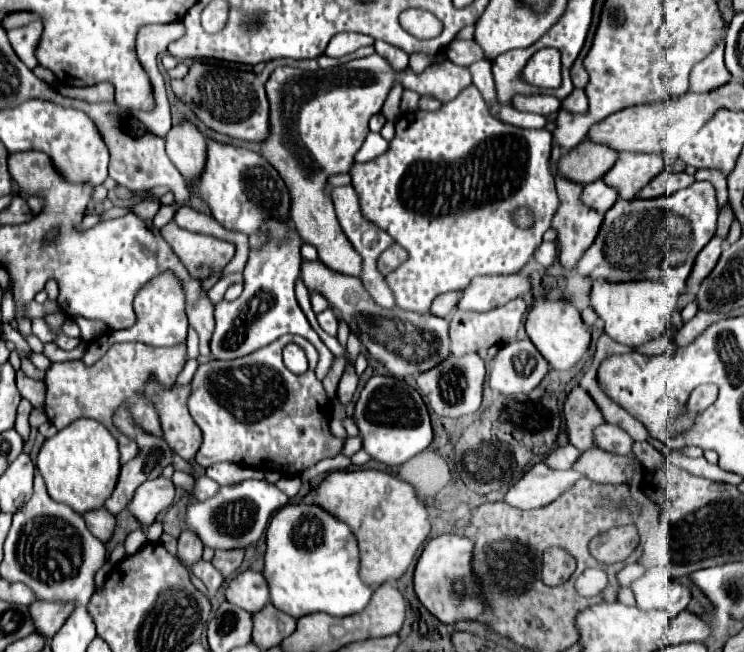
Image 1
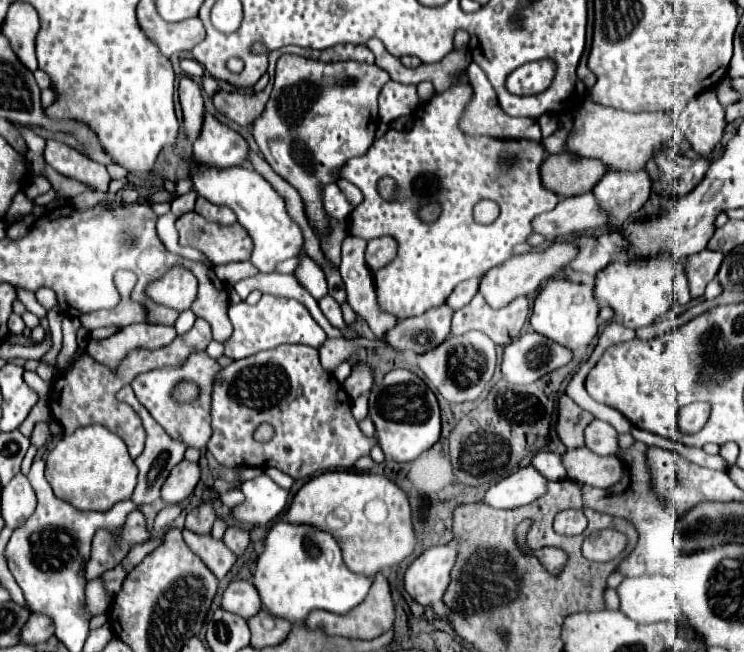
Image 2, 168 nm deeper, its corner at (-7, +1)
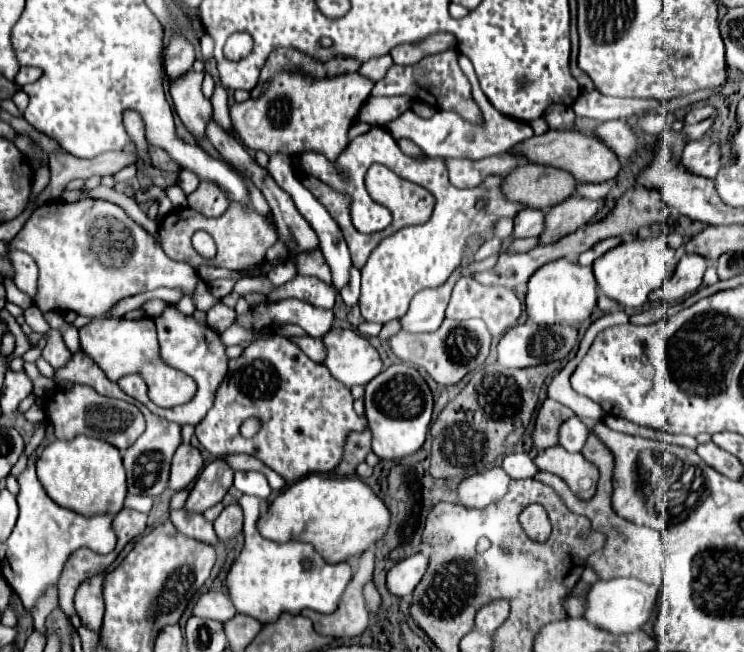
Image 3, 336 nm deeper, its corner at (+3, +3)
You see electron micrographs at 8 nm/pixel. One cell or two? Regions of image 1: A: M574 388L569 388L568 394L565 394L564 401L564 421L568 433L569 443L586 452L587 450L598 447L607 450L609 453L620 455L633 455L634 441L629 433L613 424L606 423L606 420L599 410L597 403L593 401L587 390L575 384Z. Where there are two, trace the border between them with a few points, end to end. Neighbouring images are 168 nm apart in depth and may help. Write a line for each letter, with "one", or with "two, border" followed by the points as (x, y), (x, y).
A: two, border (605, 423), (601, 423), (593, 431), (593, 441), (596, 446)

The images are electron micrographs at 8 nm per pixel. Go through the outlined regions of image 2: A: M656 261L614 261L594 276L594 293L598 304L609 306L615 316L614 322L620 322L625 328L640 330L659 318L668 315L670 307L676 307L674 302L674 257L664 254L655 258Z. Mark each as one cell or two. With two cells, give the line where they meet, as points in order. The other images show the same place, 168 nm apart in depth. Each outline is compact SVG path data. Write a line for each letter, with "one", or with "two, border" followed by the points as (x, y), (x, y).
A: one

